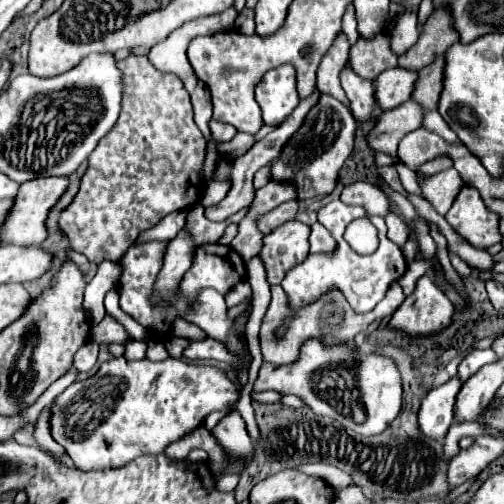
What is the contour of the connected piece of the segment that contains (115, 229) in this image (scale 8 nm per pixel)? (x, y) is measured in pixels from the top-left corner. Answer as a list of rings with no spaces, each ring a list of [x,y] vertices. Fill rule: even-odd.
[[[130,55],[118,61],[124,73],[124,99],[122,111],[114,129],[100,141],[94,153],[88,157],[88,171],[82,177],[82,185],[74,203],[62,213],[60,227],[70,237],[72,247],[86,255],[92,263],[120,261],[128,245],[132,245],[142,231],[152,229],[160,219],[172,211],[190,209],[198,203],[204,191],[202,163],[204,163],[204,135],[194,123],[194,111],[190,95],[182,85],[182,79],[172,73],[158,71],[148,57]]]

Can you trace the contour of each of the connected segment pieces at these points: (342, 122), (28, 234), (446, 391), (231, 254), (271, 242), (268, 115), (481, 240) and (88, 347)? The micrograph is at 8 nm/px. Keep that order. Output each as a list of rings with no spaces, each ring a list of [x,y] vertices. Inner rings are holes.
[[[322,95],[318,105],[310,109],[304,119],[304,125],[290,137],[284,145],[284,151],[276,161],[270,163],[272,181],[288,181],[296,185],[296,199],[312,199],[320,195],[330,195],[338,181],[338,171],[344,161],[350,157],[354,147],[356,119],[350,109],[344,107],[332,95]]]
[[[40,177],[22,183],[16,205],[12,207],[12,213],[8,215],[2,227],[2,241],[6,245],[40,245],[48,237],[48,229],[46,229],[48,213],[58,203],[58,199],[66,193],[68,183],[70,181],[66,177]]]
[[[452,377],[448,383],[434,387],[422,399],[418,411],[420,431],[432,439],[440,439],[446,435],[448,427],[454,421],[454,403],[456,395],[462,387],[460,377]]]
[[[200,245],[196,249],[192,267],[186,271],[182,291],[186,297],[194,297],[200,289],[212,287],[226,295],[232,285],[242,281],[246,275],[244,261],[240,255],[224,245]]]
[[[288,221],[264,237],[260,259],[266,267],[270,285],[278,285],[284,275],[308,257],[310,227],[300,221]]]
[[[280,65],[268,71],[256,85],[256,101],[266,125],[280,125],[300,103],[296,91],[296,71],[292,65]]]
[[[462,187],[454,205],[446,213],[446,219],[452,229],[476,249],[486,249],[494,243],[500,243],[500,217],[486,209],[480,193],[474,187]]]
[[[92,340],[86,342],[74,355],[73,365],[79,372],[92,369],[97,362],[98,352],[98,343]]]

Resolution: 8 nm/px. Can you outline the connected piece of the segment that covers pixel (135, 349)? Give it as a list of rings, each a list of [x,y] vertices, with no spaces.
[[[130,341],[126,345],[124,357],[128,357],[128,359],[146,359],[146,343],[144,341]]]

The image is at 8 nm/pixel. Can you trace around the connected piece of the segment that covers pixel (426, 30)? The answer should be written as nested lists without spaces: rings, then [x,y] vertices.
[[[436,9],[422,27],[416,45],[398,59],[398,65],[408,71],[420,71],[438,55],[446,53],[458,39],[460,37],[456,29],[452,29],[452,15],[448,13],[448,9]]]

